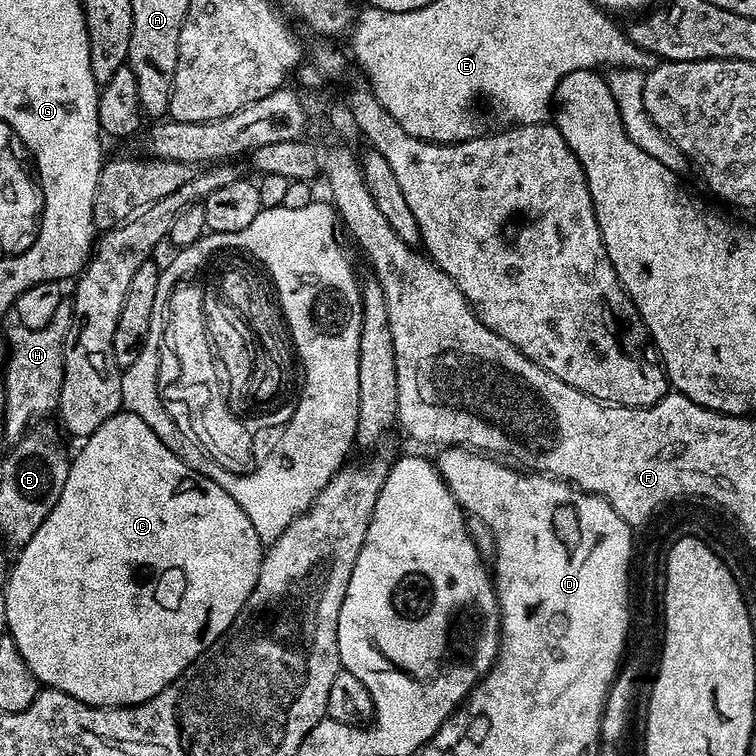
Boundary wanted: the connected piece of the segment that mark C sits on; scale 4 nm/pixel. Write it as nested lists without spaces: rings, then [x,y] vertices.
[[[127,410],[117,412],[81,444],[84,445],[80,453],[71,457],[66,486],[54,510],[50,510],[42,526],[38,526],[34,538],[19,549],[16,565],[11,565],[8,584],[2,589],[6,598],[8,635],[14,638],[26,666],[30,666],[43,687],[62,690],[82,702],[93,704],[95,708],[127,708],[166,690],[170,682],[177,680],[211,644],[227,633],[258,582],[265,549],[250,518],[246,518],[246,510],[242,510],[242,506],[238,506],[238,502],[234,502],[218,482],[195,472],[178,454],[170,451],[158,434],[154,434],[154,430],[150,430],[150,426],[134,413]]]

